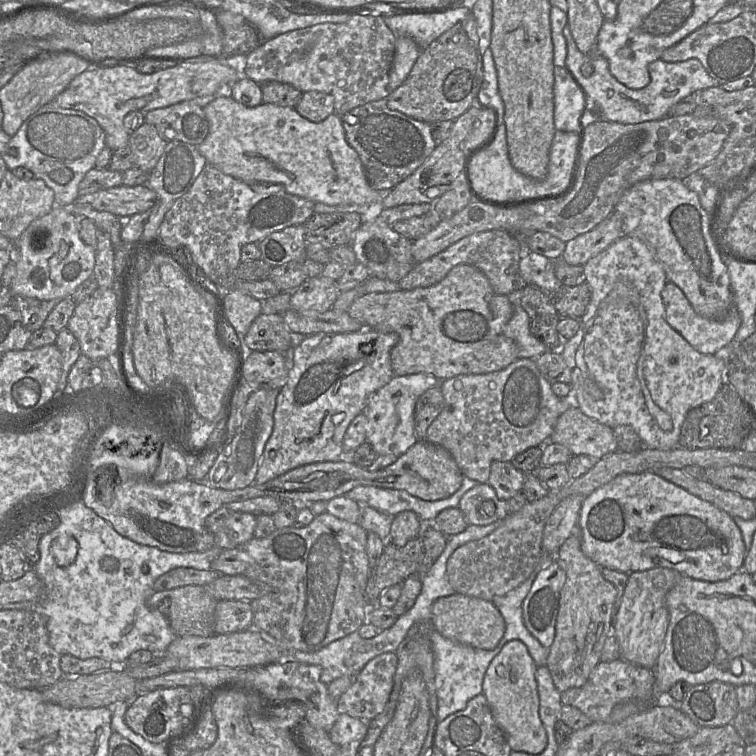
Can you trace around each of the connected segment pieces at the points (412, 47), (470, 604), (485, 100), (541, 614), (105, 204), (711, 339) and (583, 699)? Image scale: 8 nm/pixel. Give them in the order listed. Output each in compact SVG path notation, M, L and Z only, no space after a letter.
M397 37L389 76L390 92L407 78L422 50L411 37Z
M459 593L440 597L433 603L432 622L442 636L484 650L495 649L506 630L504 617L491 601Z
M491 48L482 57L483 82L477 97L477 104L498 114L498 122L505 124L505 104L499 93L498 76Z
M550 558L545 564L535 577L522 609L529 632L544 647L550 648L555 638L559 597L565 573L555 558Z
M147 184L120 185L96 192L79 195L76 203L87 203L94 208L111 212L120 217L151 210L157 201L157 193Z
M667 281L661 291L661 298L667 323L700 353L714 355L731 343L740 327L741 316L734 304L722 318L710 319L702 317L695 312L681 289L670 281Z
M623 658L610 662L599 661L582 686L562 692L561 702L578 708L593 722L605 722L613 707L622 701L651 701L653 684L653 669L632 664Z

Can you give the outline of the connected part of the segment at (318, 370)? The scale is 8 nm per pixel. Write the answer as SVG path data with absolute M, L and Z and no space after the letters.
M372 329L296 337L296 344L289 352L288 379L276 400L273 431L266 443L253 484L266 483L299 466L344 459L343 440L348 426L357 415L365 412L373 394L394 376L390 352L398 340L399 336L395 332Z

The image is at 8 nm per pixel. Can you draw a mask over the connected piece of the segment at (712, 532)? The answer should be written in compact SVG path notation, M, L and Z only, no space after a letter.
M648 472L618 475L585 497L578 528L587 557L601 568L627 574L661 567L716 582L742 570L746 556L741 530L732 516Z

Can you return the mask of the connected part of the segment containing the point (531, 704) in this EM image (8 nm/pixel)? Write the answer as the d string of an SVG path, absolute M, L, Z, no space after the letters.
M512 640L491 661L484 677L482 693L512 751L532 755L542 753L548 743L546 730L539 717L537 667L526 645L519 640Z

